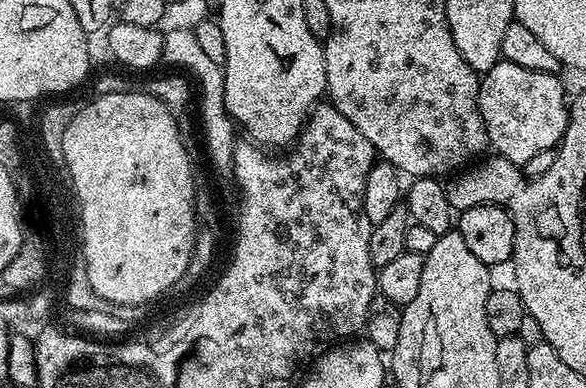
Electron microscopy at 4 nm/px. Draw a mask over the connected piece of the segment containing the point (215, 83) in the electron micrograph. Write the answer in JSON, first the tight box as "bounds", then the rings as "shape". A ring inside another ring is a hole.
{"bounds":[161,28,235,170],"shape":[[[192,28],[173,29],[165,33],[163,39],[163,55],[161,61],[164,64],[178,65],[186,74],[194,73],[201,84],[201,125],[205,128],[205,141],[209,144],[209,153],[219,168],[228,170],[233,164],[233,129],[235,122],[225,106],[225,74],[222,66],[211,63],[211,58],[199,47]]]}

